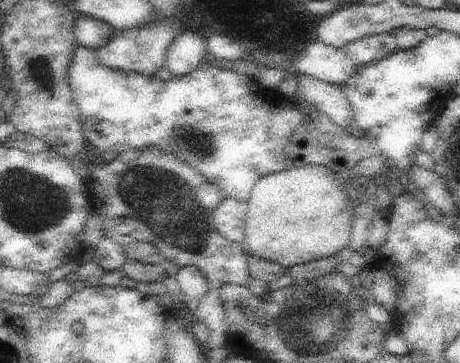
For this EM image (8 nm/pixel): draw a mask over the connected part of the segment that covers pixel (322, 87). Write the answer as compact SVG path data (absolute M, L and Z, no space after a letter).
M303 73L295 76L299 85L299 98L291 99L297 101L303 98L343 128L354 124L354 112L343 85L328 83Z

